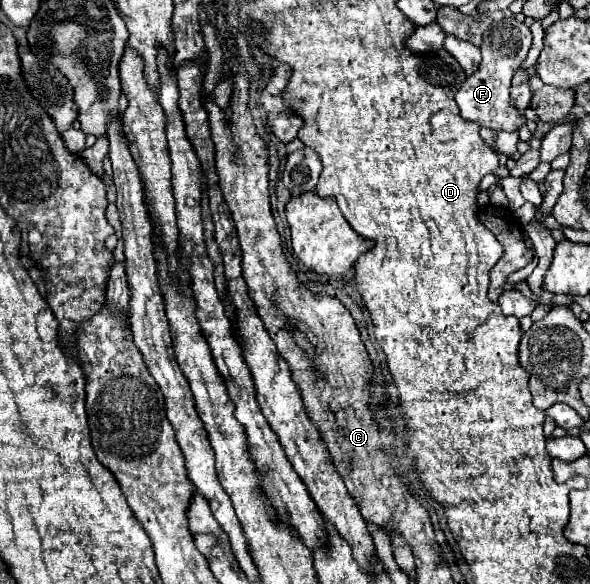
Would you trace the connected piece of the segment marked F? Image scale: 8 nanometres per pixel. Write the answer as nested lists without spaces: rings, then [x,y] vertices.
[[[504,19],[502,23],[494,23],[492,29],[484,35],[482,63],[476,73],[472,73],[456,93],[456,103],[460,107],[460,115],[468,121],[474,121],[488,129],[504,129],[514,131],[526,123],[526,117],[520,115],[510,105],[510,81],[520,63],[526,59],[528,49],[532,47],[532,33],[530,27],[516,19]]]

